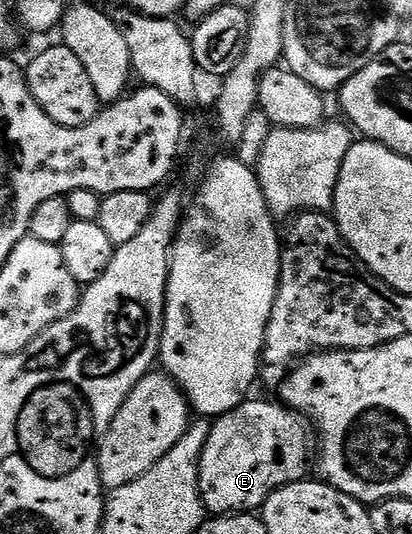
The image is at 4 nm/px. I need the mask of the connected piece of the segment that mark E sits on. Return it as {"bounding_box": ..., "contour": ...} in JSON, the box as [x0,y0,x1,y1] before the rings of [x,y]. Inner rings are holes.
{"bounding_box":[199,400,313,515],"contour":[[[243,400],[233,411],[211,421],[209,439],[205,439],[205,451],[201,451],[199,464],[199,494],[208,514],[234,515],[262,510],[273,490],[308,476],[307,452],[311,449],[311,433],[313,437],[311,422],[274,400],[251,400]]]}

